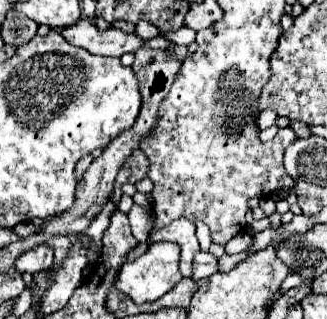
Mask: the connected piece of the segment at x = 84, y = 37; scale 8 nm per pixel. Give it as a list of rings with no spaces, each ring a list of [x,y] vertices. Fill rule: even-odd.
[[[79,19],[73,27],[65,27],[61,35],[75,47],[83,47],[93,55],[121,57],[123,53],[135,53],[143,39],[139,35],[123,33],[121,29],[99,31],[89,19]]]

